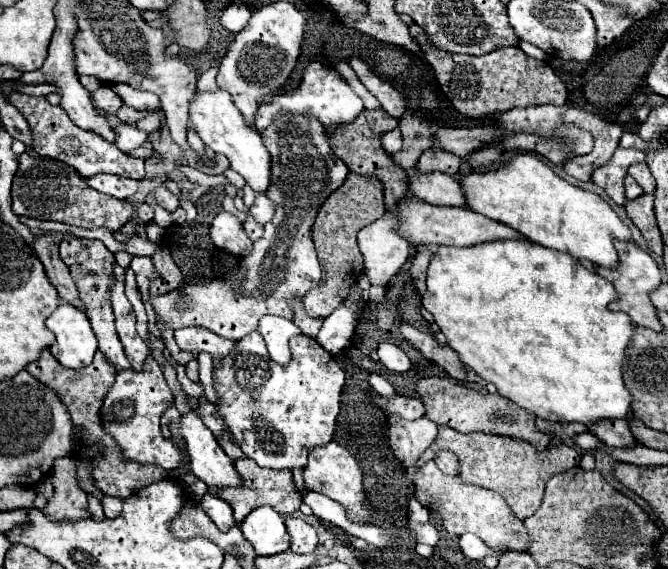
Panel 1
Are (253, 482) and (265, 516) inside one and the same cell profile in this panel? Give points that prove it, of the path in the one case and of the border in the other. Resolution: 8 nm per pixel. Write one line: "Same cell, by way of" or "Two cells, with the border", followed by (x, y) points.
Two cells, with the border (237, 524), (239, 524), (239, 522), (242, 522), (254, 509), (263, 506), (272, 507), (274, 511), (277, 511), (282, 516)

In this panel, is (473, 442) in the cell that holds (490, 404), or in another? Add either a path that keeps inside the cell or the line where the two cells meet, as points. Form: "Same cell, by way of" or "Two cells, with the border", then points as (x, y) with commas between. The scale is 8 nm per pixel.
Two cells, with the border (439, 426), (452, 428), (460, 433), (482, 432), (517, 437), (531, 442), (539, 450), (544, 450), (552, 445)

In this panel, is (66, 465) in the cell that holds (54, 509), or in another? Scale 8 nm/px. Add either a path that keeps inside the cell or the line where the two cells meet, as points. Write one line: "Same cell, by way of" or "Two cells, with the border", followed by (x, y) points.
Same cell, by way of (61, 486)

